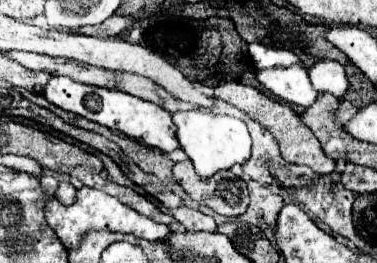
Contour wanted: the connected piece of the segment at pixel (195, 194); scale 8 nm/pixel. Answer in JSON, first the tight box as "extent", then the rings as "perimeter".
{"extent":[173,159,249,217],"perimeter":[[[187,159],[173,167],[173,175],[175,181],[193,201],[211,207],[219,215],[239,217],[247,211],[249,205],[247,185],[231,171],[213,175],[213,179],[203,179],[197,177],[193,163]]]}

